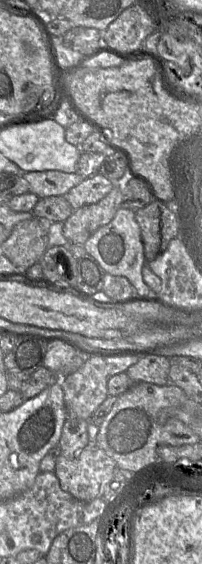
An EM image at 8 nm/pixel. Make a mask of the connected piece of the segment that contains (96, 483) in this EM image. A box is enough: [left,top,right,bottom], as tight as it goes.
[54,444,116,502]

